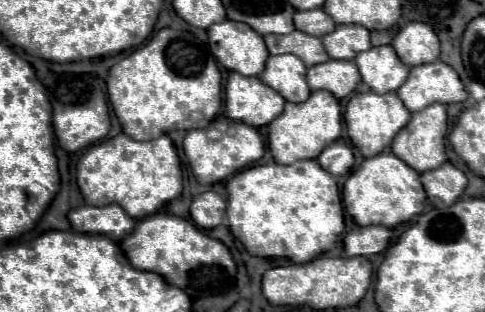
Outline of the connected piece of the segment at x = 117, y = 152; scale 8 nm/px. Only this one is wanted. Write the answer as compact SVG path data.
M119 134L113 140L91 146L77 164L77 184L87 204L91 206L107 206L109 202L117 202L131 218L143 218L161 210L167 202L177 198L183 190L183 174L179 168L179 156L173 148L173 142L167 136L161 136L153 142L137 142L127 134Z

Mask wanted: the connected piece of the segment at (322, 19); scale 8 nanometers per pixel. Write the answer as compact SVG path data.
M315 8L315 10L307 10L307 12L295 12L295 28L301 32L307 32L311 36L325 36L329 32L335 30L335 22L333 18L329 18L329 14L323 8Z

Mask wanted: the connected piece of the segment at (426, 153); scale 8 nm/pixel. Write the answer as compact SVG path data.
M437 102L437 104L427 106L425 110L415 112L411 116L409 124L393 138L391 150L397 158L407 162L417 172L435 170L437 166L441 166L447 160L447 156L445 156L445 134L447 134L447 110L443 104Z

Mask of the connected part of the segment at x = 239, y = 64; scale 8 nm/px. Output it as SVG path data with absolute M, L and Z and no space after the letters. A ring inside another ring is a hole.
M225 20L209 26L209 50L231 72L259 76L269 58L265 40L243 22Z

